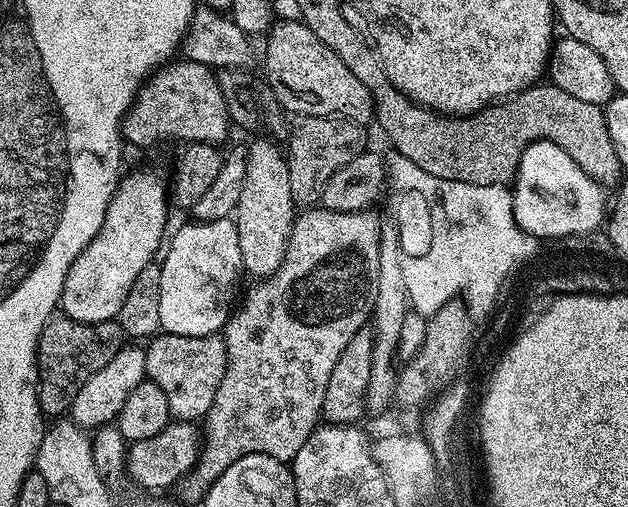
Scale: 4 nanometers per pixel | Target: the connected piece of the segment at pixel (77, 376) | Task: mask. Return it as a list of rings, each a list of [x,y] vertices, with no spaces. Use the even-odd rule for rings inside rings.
[[[62,314],[50,316],[41,330],[35,353],[35,366],[39,370],[39,408],[44,417],[59,418],[70,413],[77,390],[81,390],[101,366],[109,366],[113,354],[124,346],[123,328],[115,320],[86,324]]]

